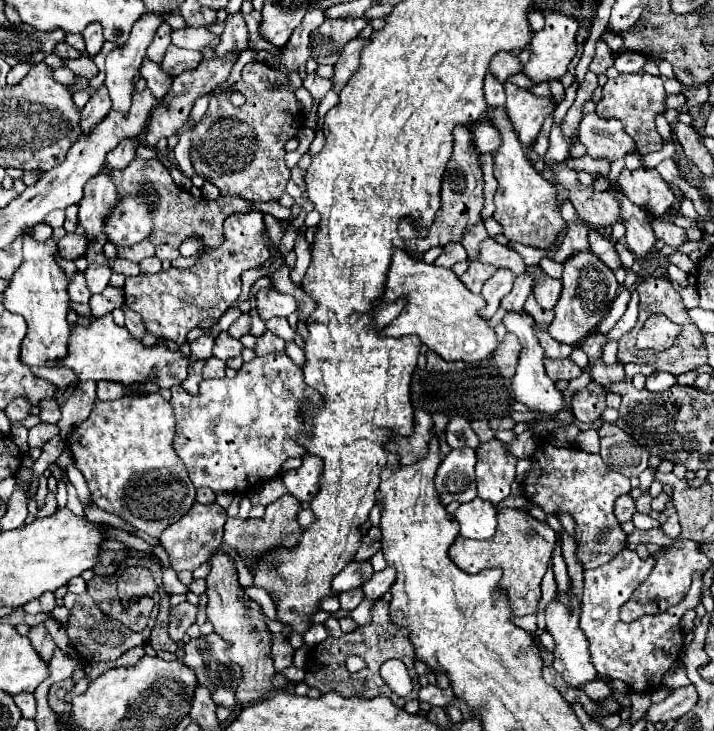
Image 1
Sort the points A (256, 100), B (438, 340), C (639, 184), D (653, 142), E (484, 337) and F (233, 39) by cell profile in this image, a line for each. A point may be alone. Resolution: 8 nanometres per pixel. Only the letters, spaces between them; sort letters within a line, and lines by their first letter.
A
B E
C
D
F

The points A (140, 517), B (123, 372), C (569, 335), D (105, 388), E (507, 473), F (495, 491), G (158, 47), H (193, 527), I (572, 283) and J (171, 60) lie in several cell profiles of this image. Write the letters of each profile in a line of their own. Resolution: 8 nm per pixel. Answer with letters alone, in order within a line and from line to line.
A
B
C I
D
E F
G
H
J

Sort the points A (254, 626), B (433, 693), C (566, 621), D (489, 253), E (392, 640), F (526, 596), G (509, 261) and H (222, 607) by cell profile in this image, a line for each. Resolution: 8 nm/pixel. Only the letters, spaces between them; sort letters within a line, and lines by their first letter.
A H
B
C
D G
E
F

